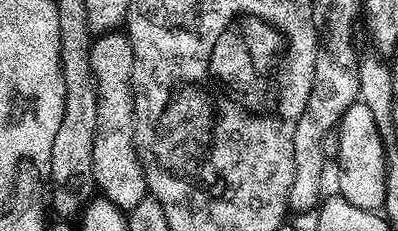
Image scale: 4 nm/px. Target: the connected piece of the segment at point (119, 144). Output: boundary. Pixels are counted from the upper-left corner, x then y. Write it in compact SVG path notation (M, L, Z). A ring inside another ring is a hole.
M120 29L97 34L92 40L90 65L94 65L94 77L98 81L98 129L94 133L95 190L119 211L127 213L149 194L134 141L134 49L127 34Z

